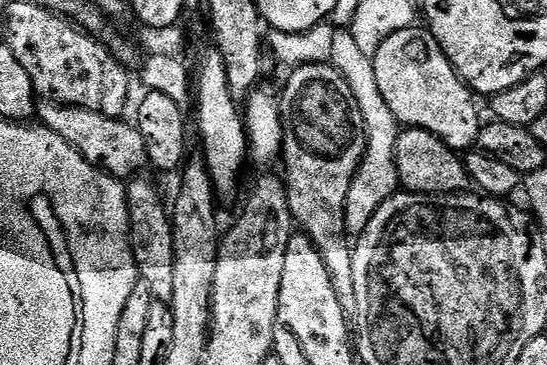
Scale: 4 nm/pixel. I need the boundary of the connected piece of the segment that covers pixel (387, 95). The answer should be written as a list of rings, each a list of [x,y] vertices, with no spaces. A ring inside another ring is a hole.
[[[417,29],[400,30],[379,44],[379,52],[372,58],[379,92],[402,127],[431,132],[454,152],[468,151],[476,143],[483,125],[473,103],[474,91],[462,82],[428,29]]]

